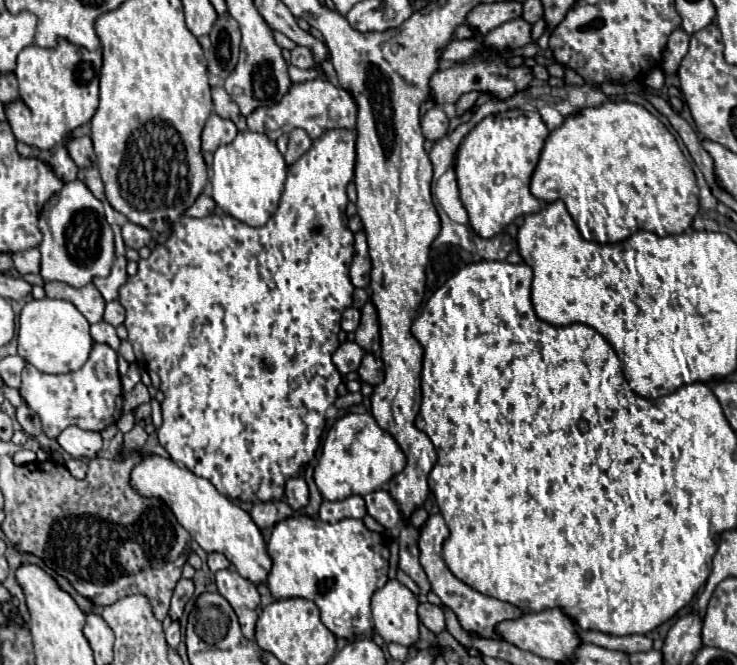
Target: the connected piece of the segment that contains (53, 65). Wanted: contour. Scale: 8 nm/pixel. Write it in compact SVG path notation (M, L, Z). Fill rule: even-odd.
M59 38L55 48L23 48L15 66L21 100L5 104L5 116L16 140L41 150L53 150L77 126L87 124L99 104L99 68L101 50L89 52L65 38Z

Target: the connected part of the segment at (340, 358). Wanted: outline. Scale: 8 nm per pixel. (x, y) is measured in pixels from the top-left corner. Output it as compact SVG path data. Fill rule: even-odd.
M343 342L337 348L337 352L333 354L333 364L345 376L345 374L349 374L349 372L359 368L363 354L365 354L365 350L359 344L355 344L355 342Z

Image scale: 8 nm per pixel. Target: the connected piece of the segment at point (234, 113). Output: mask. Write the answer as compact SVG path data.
M211 88L211 94L213 94L215 112L217 112L221 118L227 118L227 120L237 122L237 120L239 120L239 106L231 100L231 96L229 96L223 88Z

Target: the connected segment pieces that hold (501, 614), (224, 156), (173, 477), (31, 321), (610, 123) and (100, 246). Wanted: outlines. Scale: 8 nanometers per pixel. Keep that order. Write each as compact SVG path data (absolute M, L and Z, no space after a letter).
M431 514L427 518L427 522L425 522L425 526L419 530L419 550L421 550L419 560L421 560L421 566L423 566L425 574L427 574L427 578L429 578L431 590L441 598L443 604L447 604L457 614L459 624L463 626L463 630L485 636L485 638L497 638L495 624L499 620L509 620L509 618L521 616L523 612L519 608L515 608L513 604L507 604L507 602L501 602L497 598L485 596L485 594L473 590L471 586L467 586L465 582L461 582L459 578L455 578L451 574L451 570L445 566L443 558L441 558L441 548L443 548L443 542L445 542L447 536L449 536L449 528L447 528L441 514Z
M239 132L231 144L219 146L215 150L213 160L213 200L221 206L229 216L249 224L263 226L279 206L283 184L285 184L287 164L277 150L277 144L259 132Z
M157 454L143 456L141 462L131 470L129 478L131 488L139 496L161 498L171 508L177 522L191 534L193 540L197 540L197 544L205 552L225 554L227 560L235 564L237 572L253 584L267 580L267 572L271 570L271 558L267 556L261 530L255 526L255 522L245 510L233 504L227 496L219 494L209 480L199 478L185 466L169 458L161 458Z
M29 300L19 316L17 332L17 352L19 356L47 374L67 374L79 370L93 348L93 338L89 334L89 322L85 316L67 300Z
M605 102L565 118L565 122L549 134L541 150L539 164L531 178L531 194L545 202L563 200L581 236L599 244L621 242L639 230L649 230L657 236L681 234L691 228L699 210L695 174L675 136L659 118L633 102Z
M81 180L67 182L51 196L39 214L39 230L43 232L43 242L39 244L43 280L59 280L81 288L95 276L109 276L115 260L113 232L105 220L101 200L97 200Z

